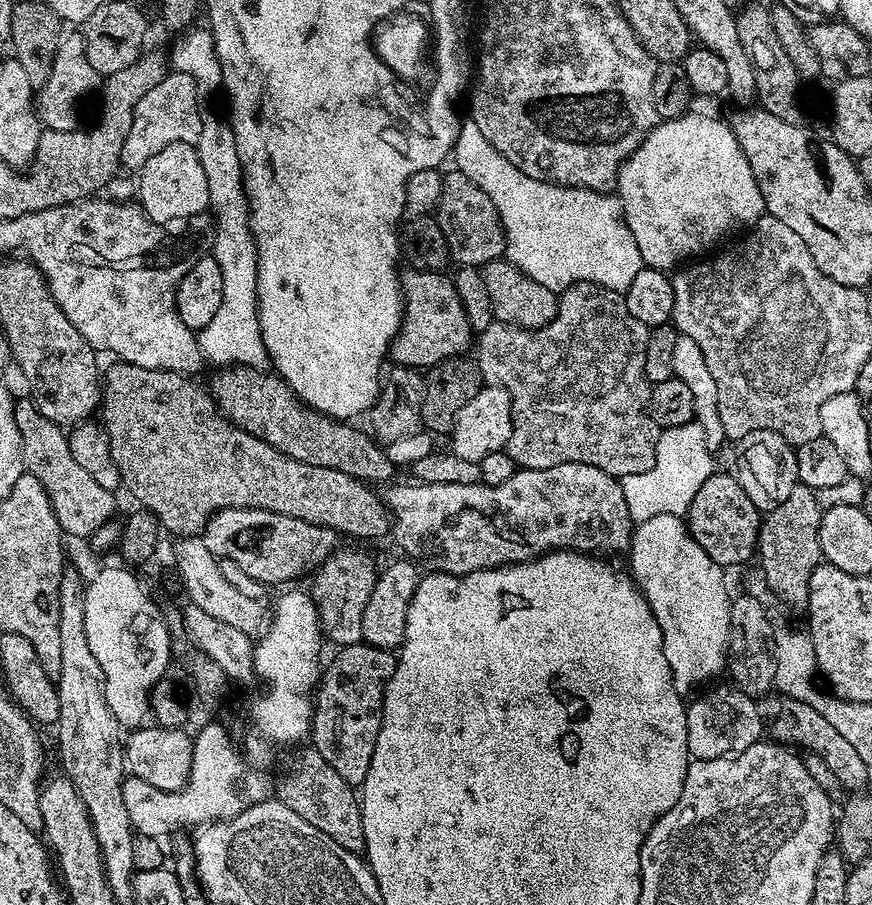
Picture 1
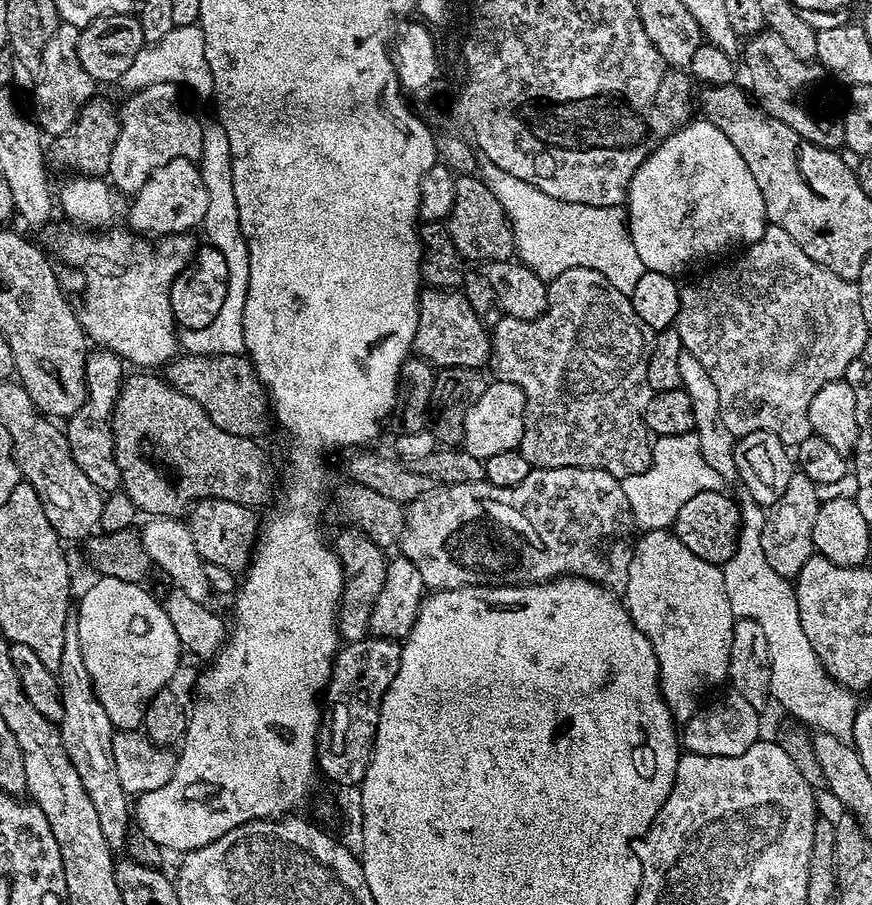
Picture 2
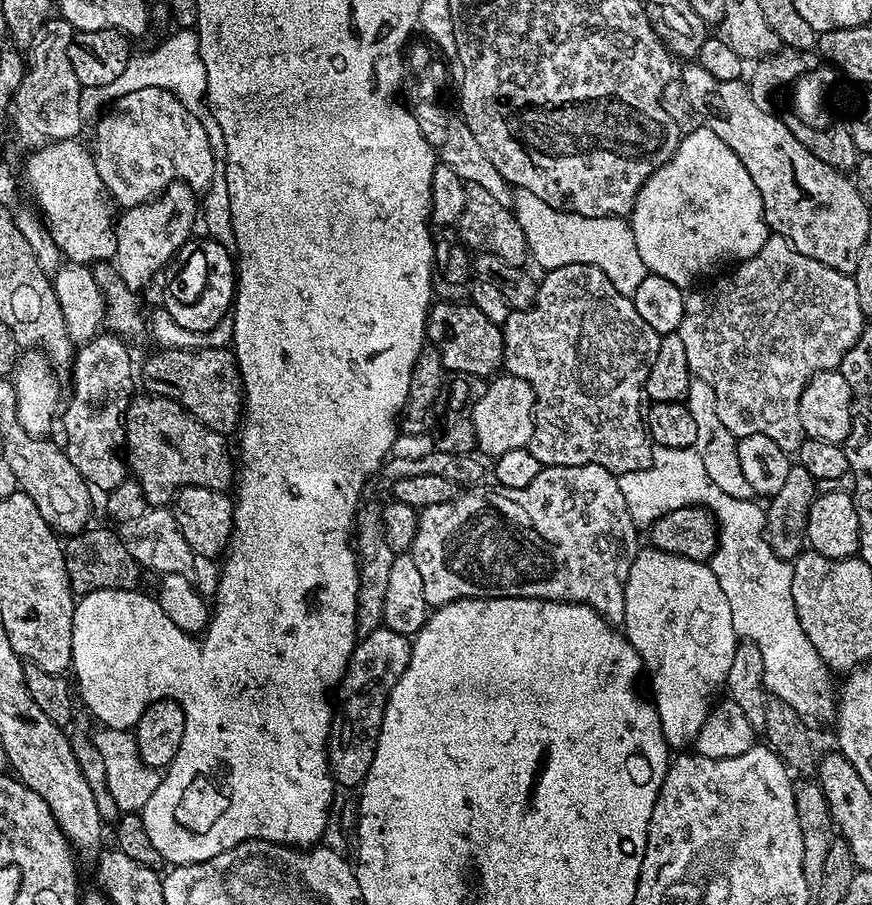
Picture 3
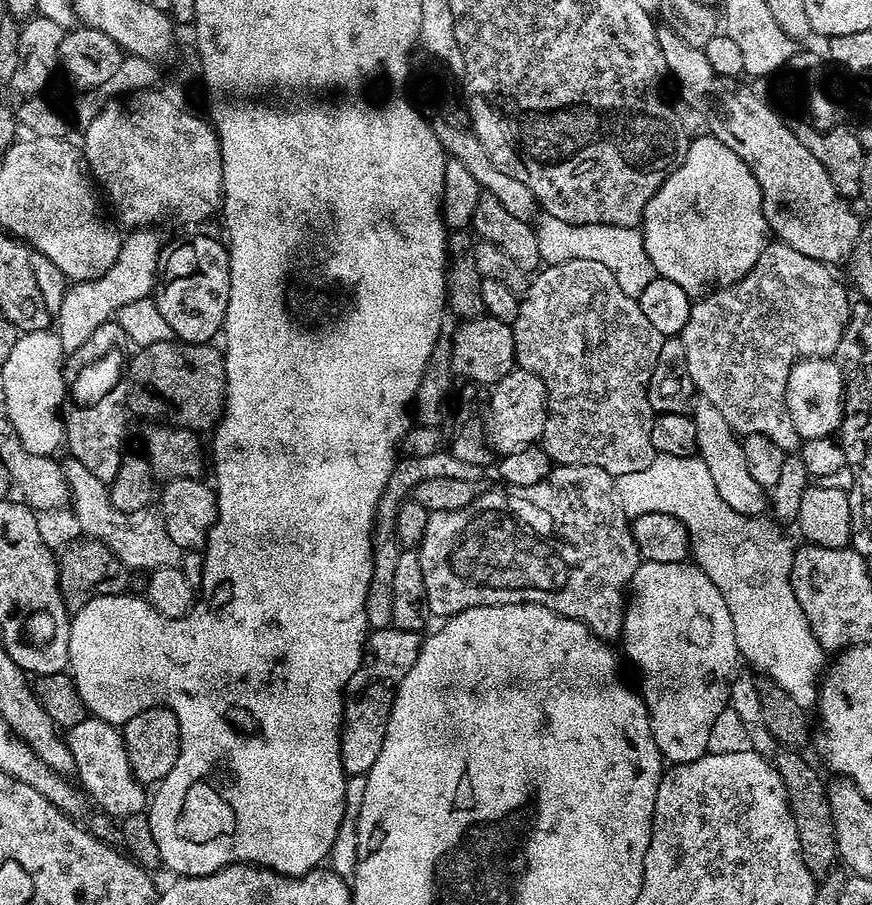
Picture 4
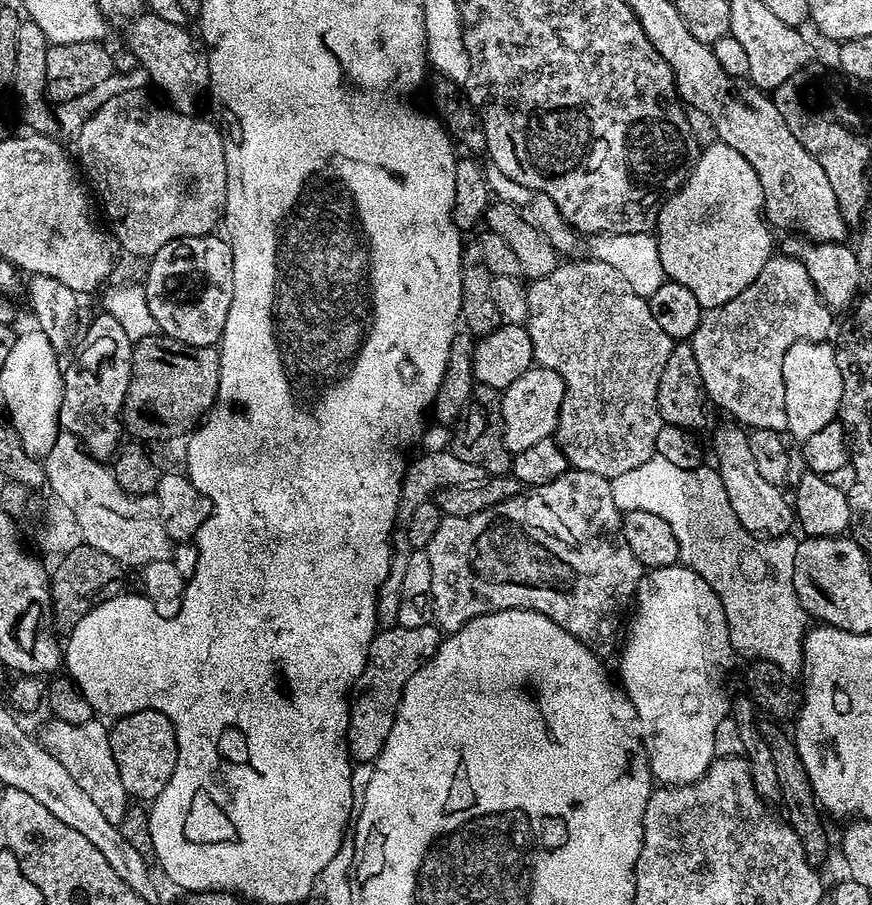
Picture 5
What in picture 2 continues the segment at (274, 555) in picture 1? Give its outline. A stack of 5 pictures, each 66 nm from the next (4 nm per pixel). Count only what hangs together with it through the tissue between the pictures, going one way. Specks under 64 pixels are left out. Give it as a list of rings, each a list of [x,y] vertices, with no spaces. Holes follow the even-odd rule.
[[[198,500],[192,505],[186,516],[186,523],[190,534],[194,534],[194,546],[198,546],[198,554],[205,565],[213,568],[225,568],[233,574],[240,574],[252,562],[252,554],[258,539],[258,520],[251,507],[247,504],[230,502],[229,500]]]

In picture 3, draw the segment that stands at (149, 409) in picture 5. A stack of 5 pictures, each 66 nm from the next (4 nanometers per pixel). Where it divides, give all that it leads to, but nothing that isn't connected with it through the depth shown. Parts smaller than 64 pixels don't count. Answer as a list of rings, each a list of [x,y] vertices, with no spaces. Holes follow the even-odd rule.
[[[171,346],[161,347],[160,352],[156,352],[144,364],[144,384],[149,393],[154,396],[165,396],[174,402],[181,404],[187,412],[194,418],[198,418],[200,422],[206,426],[210,426],[215,432],[223,432],[225,434],[235,433],[242,423],[244,410],[244,384],[240,380],[240,367],[236,365],[236,354],[231,347],[225,346],[223,348],[173,348]]]

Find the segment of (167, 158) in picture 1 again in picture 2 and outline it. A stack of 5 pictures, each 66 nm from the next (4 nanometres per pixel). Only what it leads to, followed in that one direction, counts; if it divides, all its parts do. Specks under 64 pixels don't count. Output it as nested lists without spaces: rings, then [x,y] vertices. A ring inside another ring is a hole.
[[[184,156],[174,158],[170,162],[158,166],[158,170],[151,172],[146,178],[142,190],[134,193],[133,200],[136,201],[128,208],[128,223],[126,224],[133,233],[144,238],[171,238],[179,232],[192,232],[199,229],[206,218],[206,186],[202,182],[202,174],[197,161],[188,160]]]

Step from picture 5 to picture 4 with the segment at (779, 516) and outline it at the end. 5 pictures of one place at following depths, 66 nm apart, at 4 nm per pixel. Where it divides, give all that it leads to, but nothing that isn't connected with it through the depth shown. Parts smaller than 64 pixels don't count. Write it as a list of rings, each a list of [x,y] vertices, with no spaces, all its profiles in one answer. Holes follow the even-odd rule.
[[[703,398],[697,399],[690,409],[694,422],[694,430],[698,430],[696,451],[702,462],[706,462],[706,470],[710,470],[710,478],[714,478],[714,487],[718,489],[718,498],[726,502],[735,512],[743,516],[759,516],[766,508],[766,489],[750,475],[750,466],[746,462],[746,454],[741,437],[722,418],[718,406]]]

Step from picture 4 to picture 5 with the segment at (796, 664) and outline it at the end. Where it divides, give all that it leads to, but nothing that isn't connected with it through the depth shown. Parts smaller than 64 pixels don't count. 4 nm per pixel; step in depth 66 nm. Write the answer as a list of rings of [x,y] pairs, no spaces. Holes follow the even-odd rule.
[[[655,455],[651,456],[646,462],[642,462],[642,466],[638,466],[634,470],[626,470],[626,474],[611,477],[611,481],[614,506],[618,506],[621,513],[633,512],[634,510],[650,510],[650,514],[658,514],[658,518],[663,518],[670,524],[670,530],[676,539],[679,563],[690,570],[694,570],[702,578],[706,578],[706,582],[710,582],[714,594],[718,594],[718,598],[722,602],[722,610],[726,614],[733,653],[740,655],[741,652],[742,655],[748,656],[747,658],[774,662],[774,666],[781,668],[785,676],[789,678],[795,677],[795,672],[804,668],[804,634],[806,631],[806,623],[804,624],[806,613],[801,608],[798,602],[798,594],[794,590],[794,554],[798,543],[797,537],[792,537],[792,534],[781,534],[771,538],[761,538],[757,533],[746,531],[742,526],[742,522],[738,522],[734,510],[730,510],[730,498],[726,498],[726,488],[722,486],[720,473],[712,466],[708,466],[708,468],[707,466],[683,468],[682,466],[674,466],[674,462],[666,462],[666,458]]]

